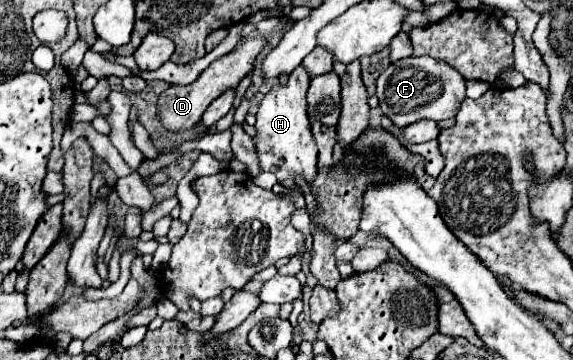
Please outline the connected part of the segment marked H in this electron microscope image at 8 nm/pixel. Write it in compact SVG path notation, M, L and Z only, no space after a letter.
M297 66L293 74L289 74L289 82L285 86L273 86L271 92L265 94L261 100L257 122L255 122L255 152L261 170L273 172L279 182L297 176L305 178L305 182L311 182L317 176L317 146L311 136L309 118L307 118L307 88L309 88L309 74L303 66Z

